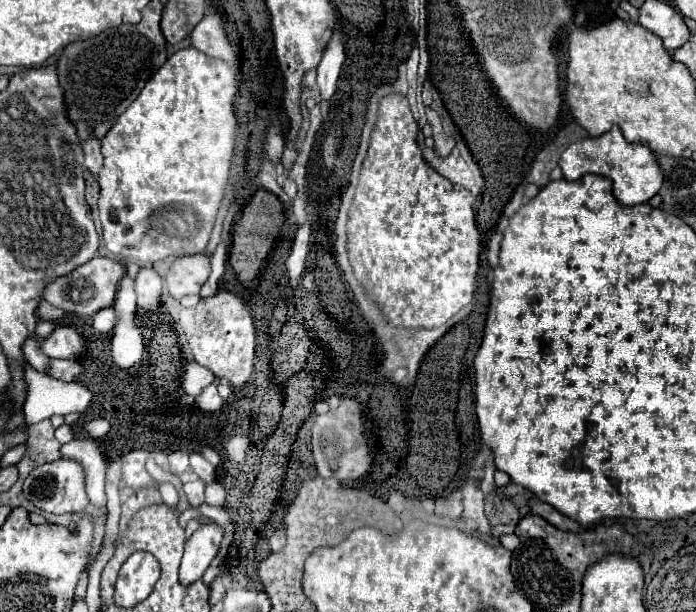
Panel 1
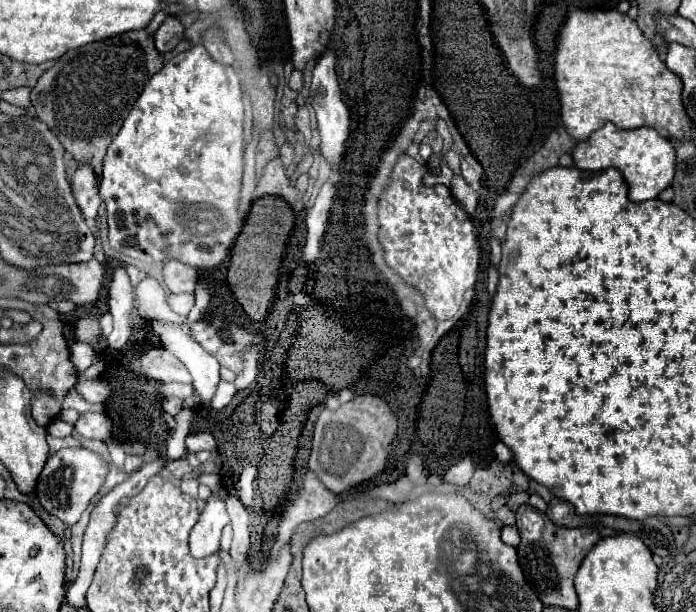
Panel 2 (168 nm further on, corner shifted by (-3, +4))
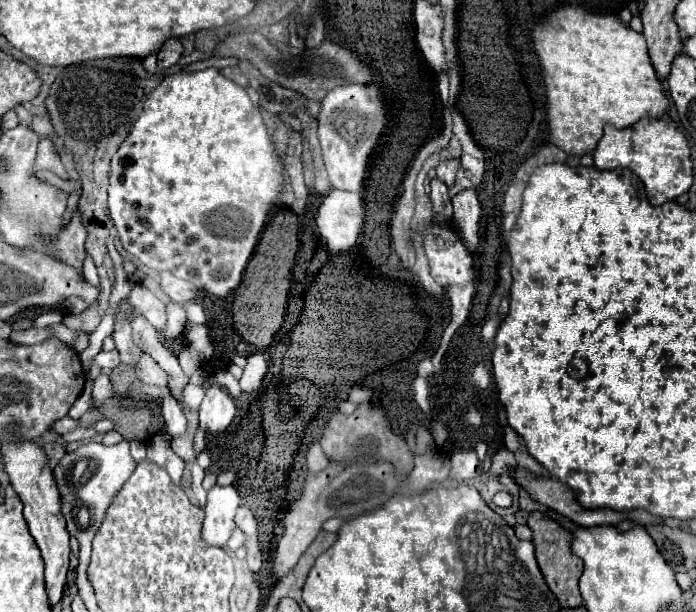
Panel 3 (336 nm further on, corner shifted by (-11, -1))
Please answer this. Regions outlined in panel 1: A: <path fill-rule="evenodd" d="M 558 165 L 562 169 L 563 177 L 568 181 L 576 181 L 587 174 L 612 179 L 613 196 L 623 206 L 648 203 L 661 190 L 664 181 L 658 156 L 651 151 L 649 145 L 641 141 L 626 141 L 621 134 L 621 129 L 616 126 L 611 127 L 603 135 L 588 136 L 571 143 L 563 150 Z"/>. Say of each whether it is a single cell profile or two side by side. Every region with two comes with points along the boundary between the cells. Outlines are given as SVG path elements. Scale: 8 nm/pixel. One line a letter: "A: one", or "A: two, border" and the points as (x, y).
A: one

